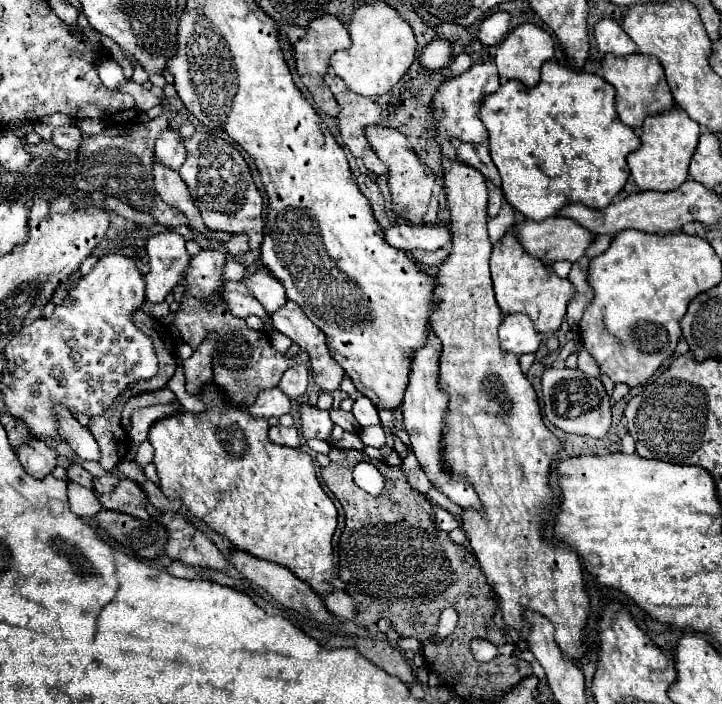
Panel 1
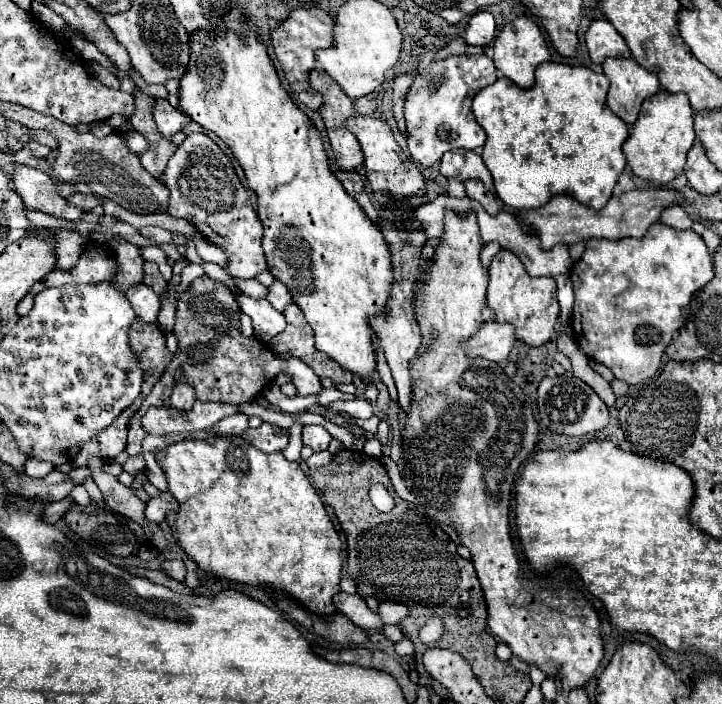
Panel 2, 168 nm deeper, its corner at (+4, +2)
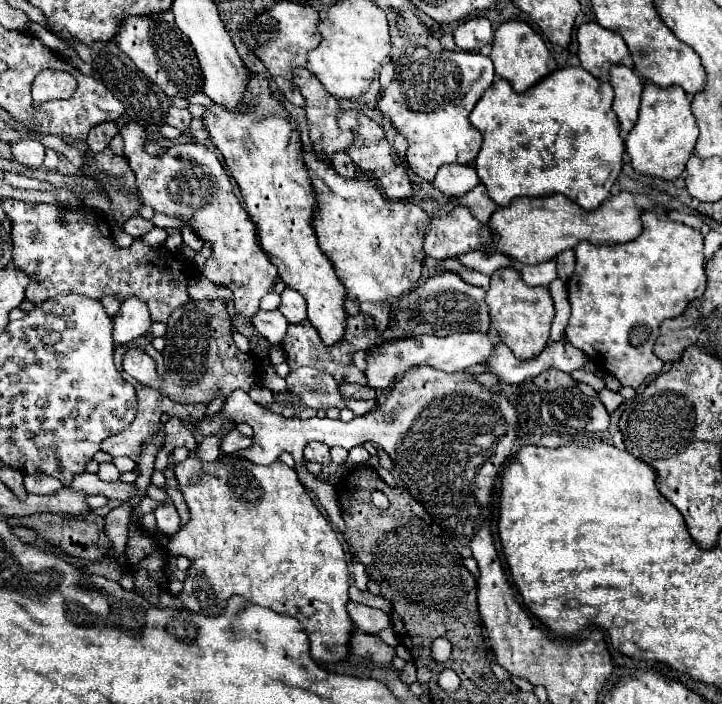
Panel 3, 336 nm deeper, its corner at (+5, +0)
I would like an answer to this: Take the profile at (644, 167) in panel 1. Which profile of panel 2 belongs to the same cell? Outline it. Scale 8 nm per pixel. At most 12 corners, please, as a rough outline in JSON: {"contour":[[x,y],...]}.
{"contour":[[688,97],[644,101],[622,149],[636,177],[668,185],[694,145]]}

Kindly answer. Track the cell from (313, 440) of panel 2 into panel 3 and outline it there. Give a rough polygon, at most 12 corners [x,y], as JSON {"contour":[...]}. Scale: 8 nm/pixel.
{"contour":[[309,443],[305,457],[319,465],[331,463],[329,447],[323,443]]}

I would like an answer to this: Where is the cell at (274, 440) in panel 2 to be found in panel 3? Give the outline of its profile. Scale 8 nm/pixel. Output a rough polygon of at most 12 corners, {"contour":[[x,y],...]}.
{"contour":[[229,431],[219,443],[221,453],[229,455],[247,449],[251,439]]}

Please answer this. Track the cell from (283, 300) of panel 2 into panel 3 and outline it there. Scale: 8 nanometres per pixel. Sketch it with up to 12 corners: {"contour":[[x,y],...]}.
{"contour":[[295,289],[281,293],[279,311],[289,323],[303,323],[307,307]]}

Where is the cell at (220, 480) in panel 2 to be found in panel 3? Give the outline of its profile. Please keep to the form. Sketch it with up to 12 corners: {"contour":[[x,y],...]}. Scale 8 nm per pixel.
{"contour":[[281,461],[175,465],[179,595],[295,617],[349,653],[343,545]]}

